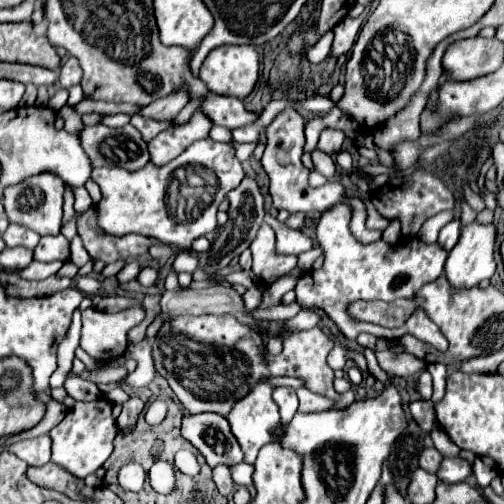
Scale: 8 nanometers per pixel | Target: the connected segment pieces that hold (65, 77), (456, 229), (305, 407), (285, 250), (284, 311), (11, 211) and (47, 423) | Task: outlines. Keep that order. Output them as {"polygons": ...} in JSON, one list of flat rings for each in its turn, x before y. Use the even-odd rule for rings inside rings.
{"polygons":[[[70,57,60,69,60,85,70,89,72,85,78,85,80,79,82,79,82,69,80,69,76,57]],[[454,219,454,221,450,221,448,225,444,225,444,227,440,229,438,245,442,245,444,251,450,251,450,249,458,243,458,237,460,237,460,221]],[[296,389,296,395,300,399,300,407,298,407,300,413,304,413,304,411,306,413,308,411,322,411,322,409,326,409,326,403,332,403,326,397,316,395,316,393,308,391,308,389]],[[266,211,264,222,276,231,276,253,278,255,299,255,314,247,314,241,306,233,288,229,284,223,280,223]],[[294,301,290,305,277,305,270,308,262,309,258,308,248,312,252,317,260,321,280,321,287,320,295,315,302,309,297,301]],[[38,173,28,181,20,181,4,189,4,209,10,223,22,223,40,235,58,235,62,227,62,203,64,203,64,181,54,173]],[[50,399,48,405,46,405,46,415,44,415,44,419,42,419,34,429,30,429,28,433,24,433,22,437,26,439,26,437,34,437,34,435,48,433,48,431,50,431,52,427,56,427,62,419,64,419,64,405,58,403,56,399]]]}

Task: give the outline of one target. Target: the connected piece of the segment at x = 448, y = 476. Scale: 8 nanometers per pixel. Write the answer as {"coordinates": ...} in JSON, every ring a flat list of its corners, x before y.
{"coordinates":[[460,457,442,459,442,465,436,473,438,481,442,481,442,483,460,483,460,481,466,481,470,475,472,475,470,463]]}

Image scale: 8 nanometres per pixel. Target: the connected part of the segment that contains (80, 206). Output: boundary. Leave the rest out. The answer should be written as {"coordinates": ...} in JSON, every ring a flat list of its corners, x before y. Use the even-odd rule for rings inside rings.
{"coordinates":[[76,187,74,197,76,197,76,203,74,203,76,213,86,213,92,207,92,199,90,199,90,195,88,195,88,191,84,187]]}

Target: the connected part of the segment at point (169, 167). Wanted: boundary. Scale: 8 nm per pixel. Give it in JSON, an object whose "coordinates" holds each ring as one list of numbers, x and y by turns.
{"coordinates":[[202,139,162,167,152,163,138,171,98,167,92,169,92,179,102,191,102,199,96,205,96,217,104,233,114,237,140,233,188,249,194,239,216,229,218,205,224,201,228,191,240,185,244,171,230,143]]}

